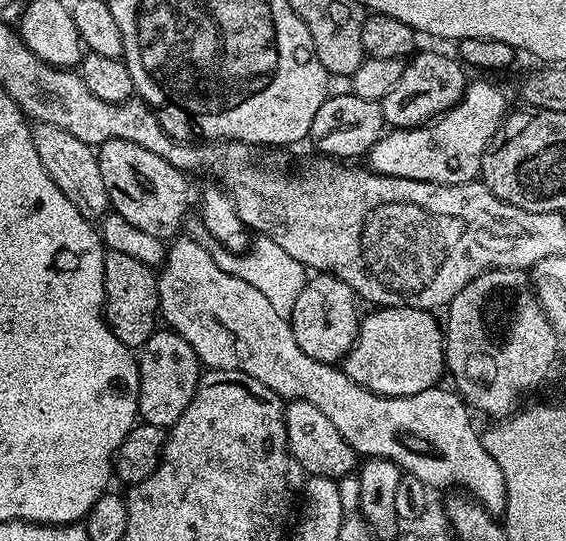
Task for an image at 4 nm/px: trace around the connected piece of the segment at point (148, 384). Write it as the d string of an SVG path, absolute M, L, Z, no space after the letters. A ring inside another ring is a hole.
M163 327L152 333L151 338L141 346L137 357L139 366L139 417L146 424L156 425L166 430L178 421L180 415L189 407L195 390L199 387L201 362L198 355L181 339Z

